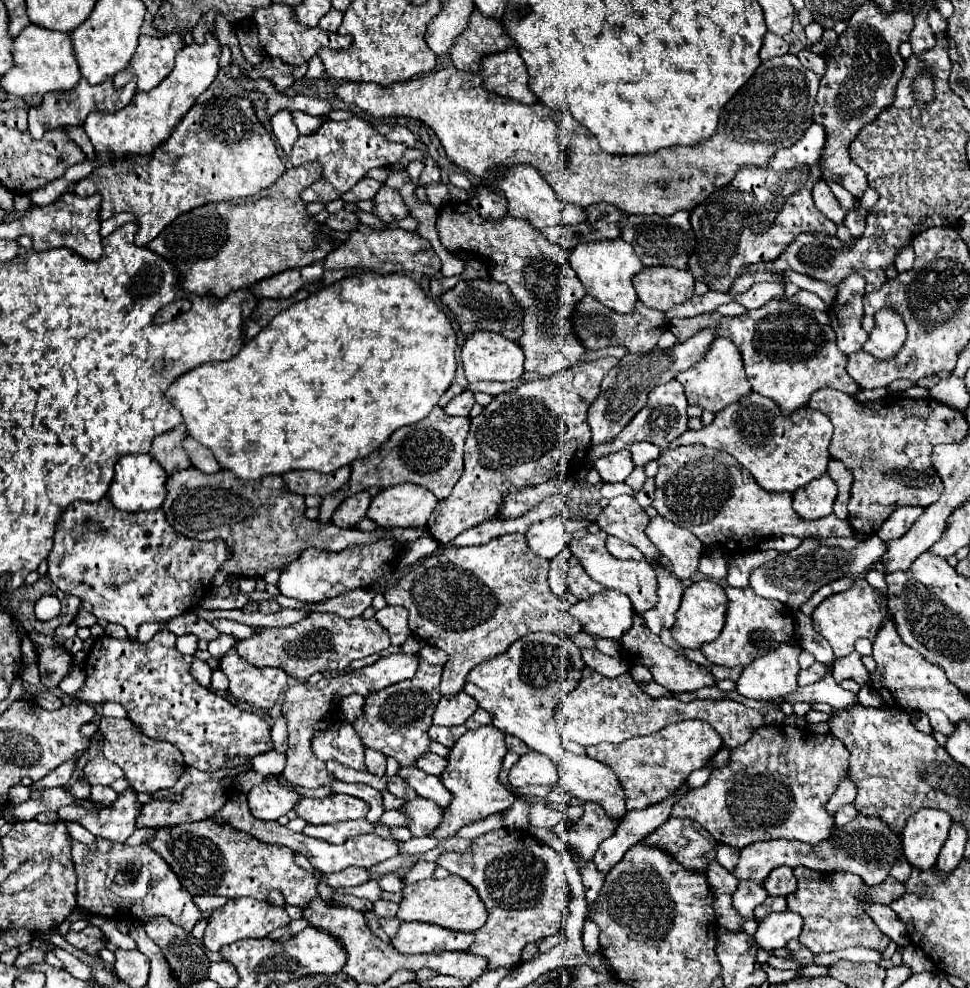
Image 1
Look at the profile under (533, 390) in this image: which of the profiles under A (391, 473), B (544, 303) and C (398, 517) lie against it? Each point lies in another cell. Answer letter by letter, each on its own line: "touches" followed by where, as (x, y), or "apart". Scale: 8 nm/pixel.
A: touches (463, 461)
B: touches (563, 369)
C: touches (431, 513)

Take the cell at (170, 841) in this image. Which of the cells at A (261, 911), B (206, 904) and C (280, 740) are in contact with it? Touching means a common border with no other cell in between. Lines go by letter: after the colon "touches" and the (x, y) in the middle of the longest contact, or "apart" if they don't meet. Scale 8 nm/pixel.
A: touches (248, 896)
B: touches (211, 894)
C: apart

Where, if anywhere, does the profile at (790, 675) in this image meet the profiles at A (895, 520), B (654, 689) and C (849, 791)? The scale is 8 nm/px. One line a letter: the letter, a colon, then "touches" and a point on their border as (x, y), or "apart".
A: apart
B: apart
C: apart

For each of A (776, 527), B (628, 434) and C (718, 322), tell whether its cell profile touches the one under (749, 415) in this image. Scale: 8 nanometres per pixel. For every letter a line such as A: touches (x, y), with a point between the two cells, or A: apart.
A: touches (737, 462)
B: touches (678, 438)
C: touches (777, 403)

